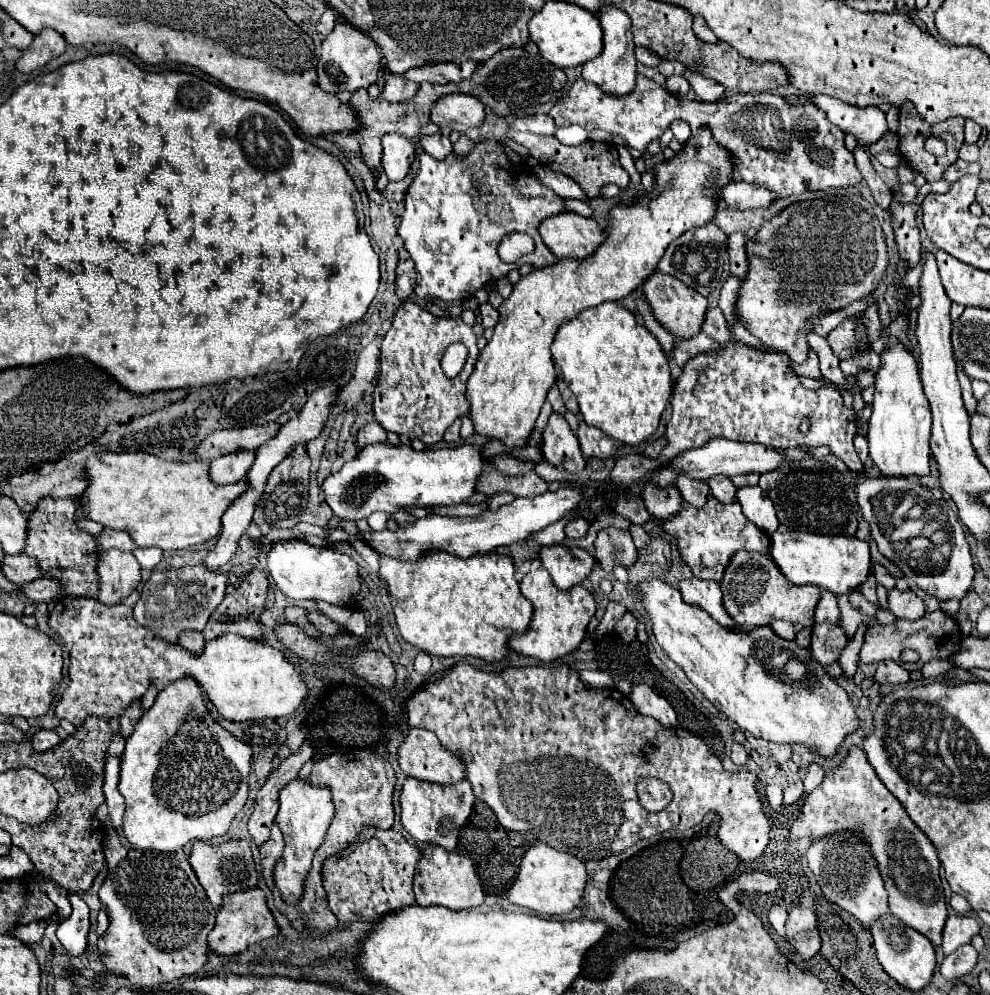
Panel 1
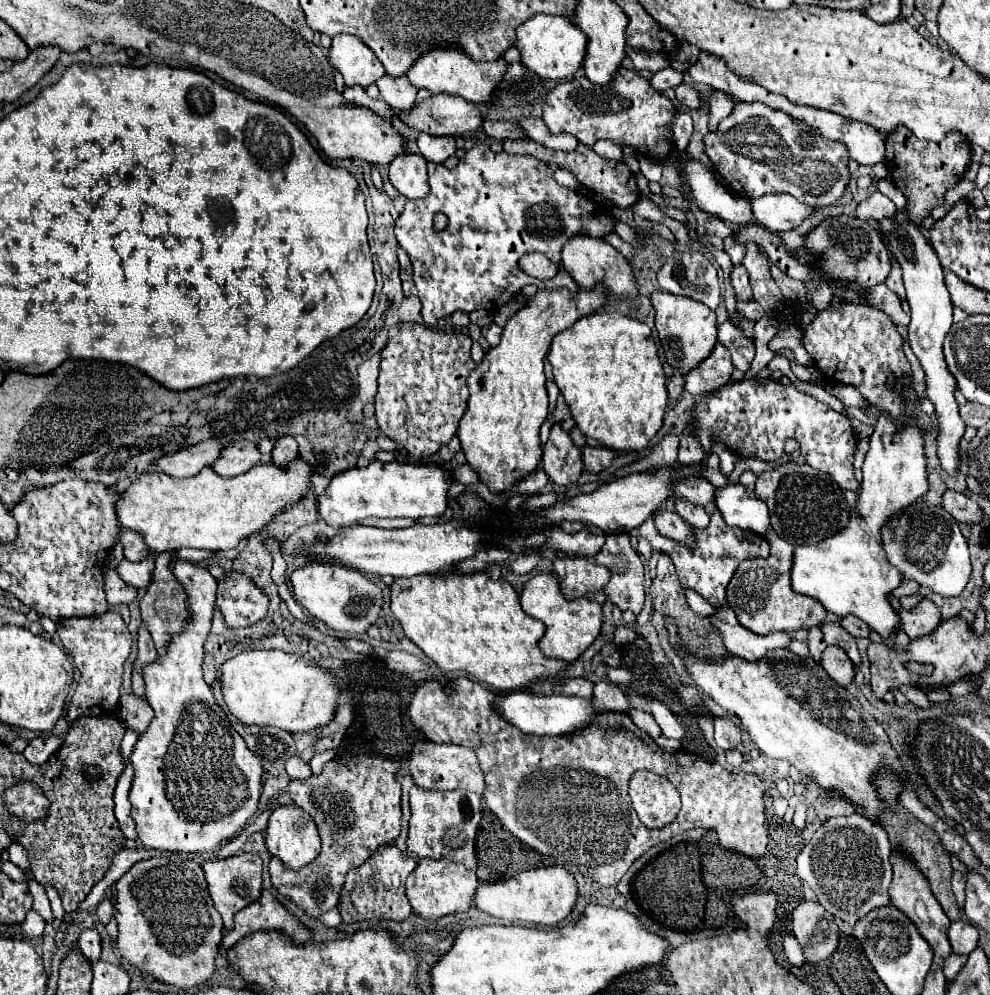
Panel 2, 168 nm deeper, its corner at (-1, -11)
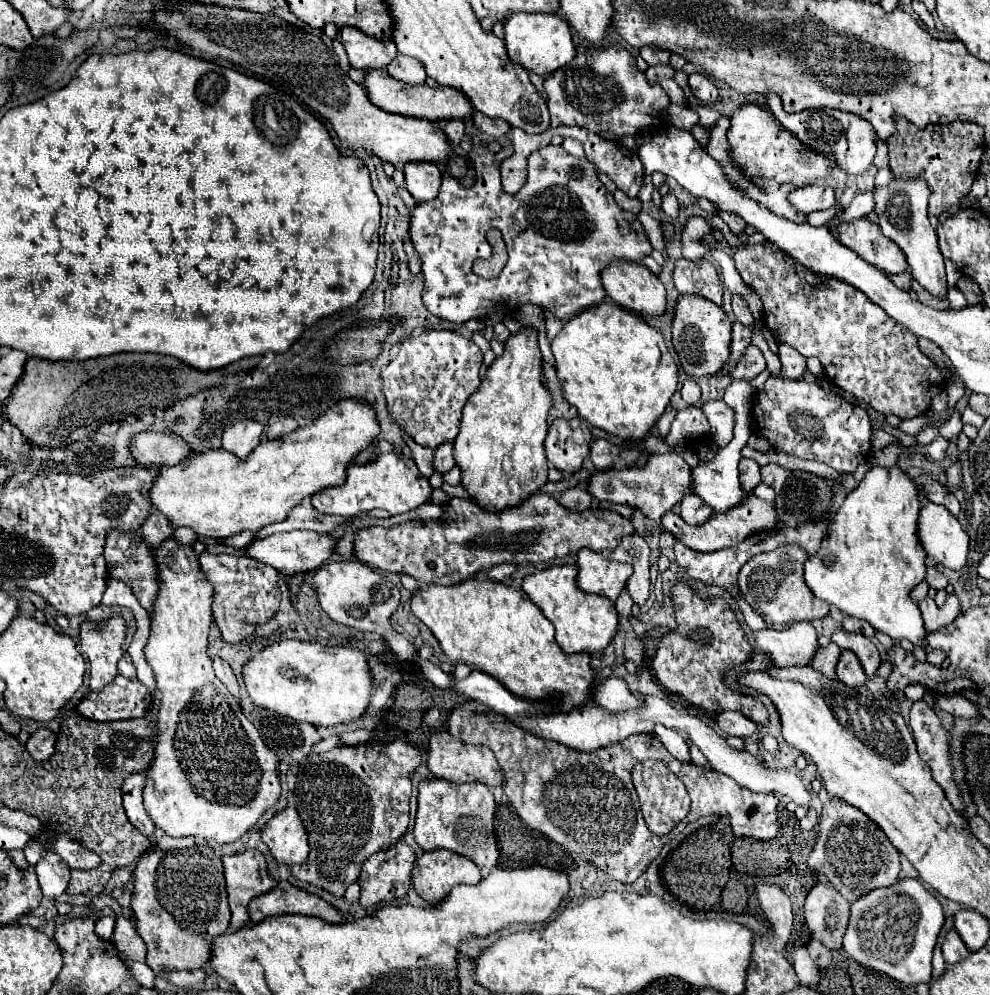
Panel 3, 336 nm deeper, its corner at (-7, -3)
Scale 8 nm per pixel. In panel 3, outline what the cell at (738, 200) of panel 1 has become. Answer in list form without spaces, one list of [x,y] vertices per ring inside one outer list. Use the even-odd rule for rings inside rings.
[[[816,183],[816,185],[794,189],[788,195],[788,201],[802,215],[808,215],[812,211],[824,211],[824,209],[830,209],[830,207],[836,205],[836,197],[834,197],[832,187],[828,187],[824,183]]]

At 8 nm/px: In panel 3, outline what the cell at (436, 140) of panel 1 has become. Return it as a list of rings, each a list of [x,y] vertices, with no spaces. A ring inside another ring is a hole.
[[[450,119],[450,121],[438,121],[436,125],[440,125],[440,129],[444,131],[444,135],[448,137],[448,143],[452,147],[456,147],[464,135],[464,121],[462,119]]]

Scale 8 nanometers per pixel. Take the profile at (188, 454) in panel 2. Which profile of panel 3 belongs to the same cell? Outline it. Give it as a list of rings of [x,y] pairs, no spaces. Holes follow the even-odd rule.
[[[136,433],[132,437],[132,455],[146,469],[160,469],[168,465],[178,465],[194,455],[190,445],[174,433]]]

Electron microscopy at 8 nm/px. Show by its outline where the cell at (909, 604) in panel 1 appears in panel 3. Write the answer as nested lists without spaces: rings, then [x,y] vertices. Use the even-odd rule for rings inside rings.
[[[954,593],[948,595],[946,603],[942,607],[938,607],[934,603],[932,597],[926,597],[918,603],[920,611],[922,611],[922,619],[924,619],[924,627],[926,631],[938,631],[942,627],[946,627],[948,623],[952,623],[958,613],[960,613],[960,603],[958,603],[958,597]]]

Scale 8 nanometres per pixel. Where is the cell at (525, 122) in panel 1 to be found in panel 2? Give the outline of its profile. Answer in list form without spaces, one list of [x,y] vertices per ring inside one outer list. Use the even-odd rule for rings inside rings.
[[[484,121],[484,131],[488,137],[494,137],[494,139],[524,139],[524,133],[518,129],[516,123],[510,123],[510,121]]]

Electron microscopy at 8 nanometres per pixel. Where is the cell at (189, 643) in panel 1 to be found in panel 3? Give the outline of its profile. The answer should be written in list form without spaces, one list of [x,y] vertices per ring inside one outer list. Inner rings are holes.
[[[214,657],[212,661],[214,661],[216,677],[228,687],[228,691],[230,691],[234,697],[240,697],[240,693],[238,693],[238,681],[236,681],[236,677],[234,677],[230,665],[228,665],[224,659],[220,659],[220,657]]]

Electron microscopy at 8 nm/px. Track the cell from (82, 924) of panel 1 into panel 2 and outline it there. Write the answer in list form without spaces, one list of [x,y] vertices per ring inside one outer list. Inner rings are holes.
[[[84,929],[80,939],[78,939],[78,949],[84,953],[84,957],[88,957],[88,961],[96,963],[100,959],[100,953],[102,953],[100,933],[96,929]]]

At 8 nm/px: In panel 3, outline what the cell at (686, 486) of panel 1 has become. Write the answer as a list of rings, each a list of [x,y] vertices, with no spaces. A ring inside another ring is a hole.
[[[688,493],[680,503],[680,517],[688,525],[702,525],[712,517],[712,509],[704,505],[704,499],[696,493]]]

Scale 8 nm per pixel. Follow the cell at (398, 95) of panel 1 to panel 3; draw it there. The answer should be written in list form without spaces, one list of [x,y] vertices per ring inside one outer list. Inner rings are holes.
[[[402,53],[396,55],[396,59],[386,67],[386,71],[402,81],[402,83],[408,83],[408,85],[422,85],[424,79],[426,79],[426,71],[424,71],[424,65],[412,57],[406,57]]]

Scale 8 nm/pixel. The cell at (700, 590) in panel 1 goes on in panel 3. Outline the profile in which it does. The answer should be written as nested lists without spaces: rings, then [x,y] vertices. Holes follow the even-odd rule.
[[[796,623],[782,631],[764,629],[756,631],[756,649],[764,653],[772,665],[806,665],[812,661],[818,647],[812,623]]]

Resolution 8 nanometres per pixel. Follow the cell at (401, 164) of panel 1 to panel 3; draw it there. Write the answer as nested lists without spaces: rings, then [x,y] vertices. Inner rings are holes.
[[[408,163],[404,165],[404,175],[406,175],[406,189],[412,193],[412,197],[420,201],[432,201],[442,183],[442,173],[436,163]]]

